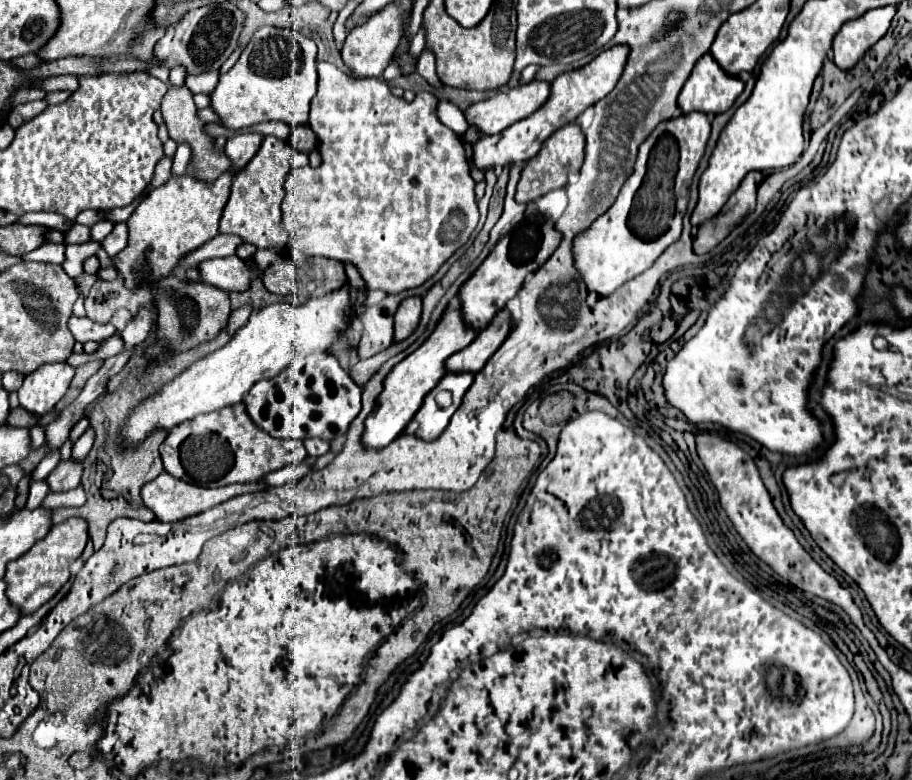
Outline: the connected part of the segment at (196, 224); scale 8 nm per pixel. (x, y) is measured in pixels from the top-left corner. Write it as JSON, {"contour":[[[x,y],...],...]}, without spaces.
{"contour":[[[220,174],[214,182],[204,182],[196,176],[172,176],[164,186],[152,190],[134,214],[128,218],[130,238],[128,246],[114,258],[114,266],[126,282],[126,288],[134,290],[138,284],[152,284],[162,276],[172,274],[178,260],[196,250],[218,234],[218,222],[228,202],[232,186],[232,174]]]}

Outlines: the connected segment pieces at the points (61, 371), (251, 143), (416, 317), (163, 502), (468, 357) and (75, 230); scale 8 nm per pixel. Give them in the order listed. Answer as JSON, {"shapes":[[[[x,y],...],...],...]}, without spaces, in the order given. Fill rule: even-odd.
{"shapes":[[[[66,362],[44,364],[36,368],[24,378],[24,384],[18,390],[20,406],[24,406],[32,414],[44,416],[66,394],[72,378],[74,368]]],[[[238,134],[238,136],[228,138],[224,152],[232,162],[234,174],[238,174],[252,160],[252,156],[260,148],[260,142],[262,142],[260,134]]],[[[408,296],[400,302],[398,312],[396,312],[396,322],[394,322],[394,342],[408,338],[414,328],[420,322],[420,314],[422,314],[422,298],[420,296]]],[[[162,472],[152,482],[142,486],[140,496],[142,496],[142,502],[156,514],[156,518],[160,522],[176,522],[176,520],[182,520],[184,516],[198,514],[198,508],[210,508],[210,506],[216,506],[218,502],[226,502],[228,498],[232,498],[236,494],[250,492],[250,490],[262,490],[262,488],[266,488],[266,486],[254,484],[254,482],[252,484],[234,484],[234,486],[224,486],[224,488],[202,488],[202,486],[188,484],[180,478],[174,478],[168,472]]],[[[500,310],[492,318],[492,322],[482,332],[478,332],[478,336],[472,340],[472,344],[468,344],[464,350],[460,350],[448,358],[446,372],[448,374],[480,372],[480,368],[484,368],[484,364],[490,360],[490,356],[506,340],[508,332],[510,332],[510,314],[508,314],[508,310]]],[[[72,224],[72,228],[64,232],[64,244],[66,246],[70,246],[70,244],[82,244],[82,242],[88,242],[88,240],[90,240],[90,228],[88,226]]]]}

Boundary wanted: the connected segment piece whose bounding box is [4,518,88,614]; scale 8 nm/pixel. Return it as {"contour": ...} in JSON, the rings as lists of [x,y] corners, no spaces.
{"contour":[[[70,518],[62,524],[54,524],[46,538],[38,540],[22,558],[10,562],[4,582],[8,584],[6,596],[20,614],[34,614],[46,604],[70,578],[70,562],[80,558],[88,542],[88,526],[82,518]]]}

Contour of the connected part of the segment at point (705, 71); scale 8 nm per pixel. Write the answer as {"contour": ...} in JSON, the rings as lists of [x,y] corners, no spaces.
{"contour":[[[704,54],[678,96],[682,112],[720,114],[726,112],[744,90],[744,82],[720,68],[712,54]]]}

